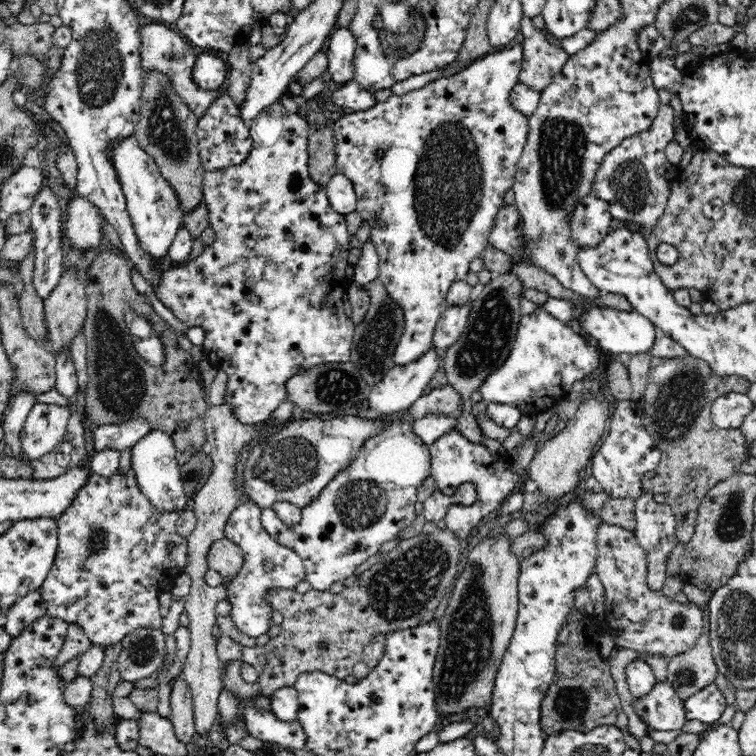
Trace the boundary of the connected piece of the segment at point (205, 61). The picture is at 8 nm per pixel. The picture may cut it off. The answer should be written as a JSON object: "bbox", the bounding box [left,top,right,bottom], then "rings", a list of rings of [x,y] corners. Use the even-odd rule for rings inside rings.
{"bbox":[192,53,228,90],"rings":[[[200,53],[194,62],[192,83],[204,90],[220,90],[227,82],[228,73],[219,55]]]}

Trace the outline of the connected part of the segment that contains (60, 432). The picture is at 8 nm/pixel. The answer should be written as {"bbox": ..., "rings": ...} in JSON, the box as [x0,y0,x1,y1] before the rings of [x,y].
{"bbox":[21,401,70,461],"rings":[[[38,401],[26,417],[23,426],[25,440],[21,443],[21,450],[36,461],[52,452],[66,434],[70,413],[67,406]]]}

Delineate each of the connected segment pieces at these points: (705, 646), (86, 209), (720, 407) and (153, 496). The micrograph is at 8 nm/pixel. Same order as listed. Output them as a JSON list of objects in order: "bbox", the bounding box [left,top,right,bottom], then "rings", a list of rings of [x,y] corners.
[{"bbox":[667,628,719,701],"rings":[[[704,628],[704,636],[690,650],[668,660],[667,682],[680,700],[684,701],[696,691],[714,683],[719,673],[706,632],[708,628]]]},{"bbox":[63,193,103,250],"rings":[[[76,193],[76,198],[69,204],[68,214],[63,236],[80,250],[98,246],[103,216],[97,208]]]},{"bbox":[711,391,753,429],"rings":[[[730,391],[712,402],[711,419],[718,428],[740,429],[752,407],[753,402],[746,392]]]},{"bbox":[131,428,191,512],"rings":[[[151,428],[148,434],[133,446],[131,469],[143,494],[158,510],[182,512],[190,506],[191,498],[185,490],[180,468],[174,439],[158,428]]]}]

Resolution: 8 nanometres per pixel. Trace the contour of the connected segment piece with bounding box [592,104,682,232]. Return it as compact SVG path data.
M662 104L648 130L626 138L619 148L604 157L594 178L592 194L610 204L611 215L616 220L624 220L636 224L636 228L652 232L666 212L674 182L678 181L682 170L679 165L670 162L665 154L668 142L674 140L672 120L672 107Z

